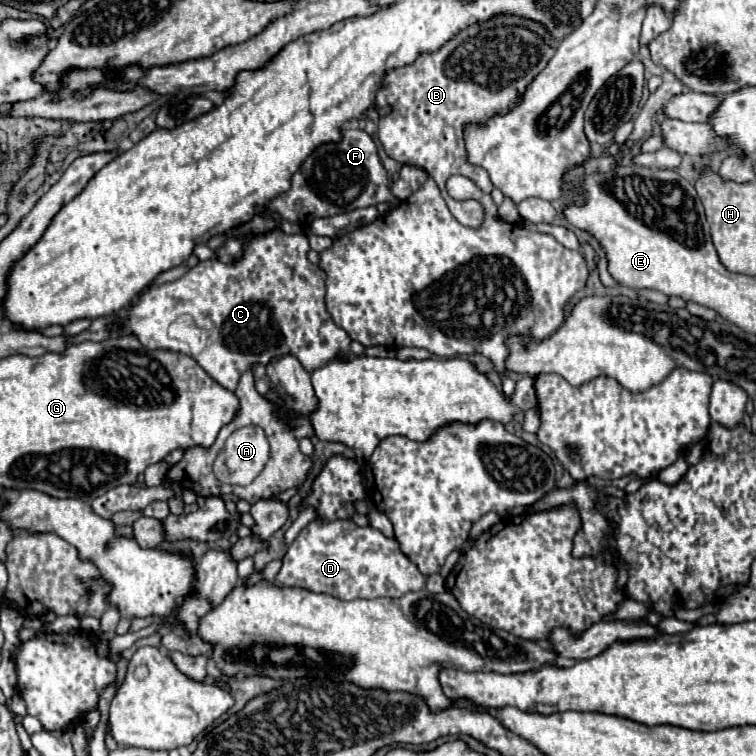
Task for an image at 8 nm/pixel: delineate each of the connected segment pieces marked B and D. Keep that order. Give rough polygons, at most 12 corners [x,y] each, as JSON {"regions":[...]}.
{"regions":[[[468,26],[388,70],[378,138],[426,170],[454,218],[452,174],[494,186],[464,128],[520,102],[554,54],[522,26]],[[316,518],[278,586],[398,598],[426,578],[396,538]]]}

